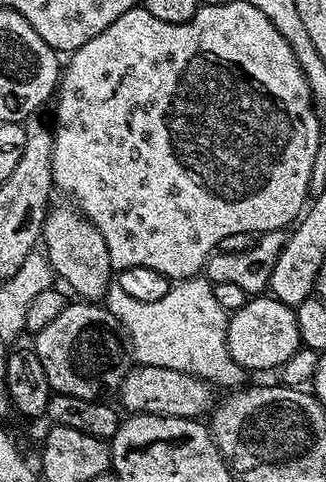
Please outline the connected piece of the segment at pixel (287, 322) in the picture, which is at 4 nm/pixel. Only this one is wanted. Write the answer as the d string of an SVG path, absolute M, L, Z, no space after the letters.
M271 294L253 295L238 311L229 315L226 342L230 358L234 358L234 362L249 373L280 368L302 348L296 309L291 304L283 304Z

